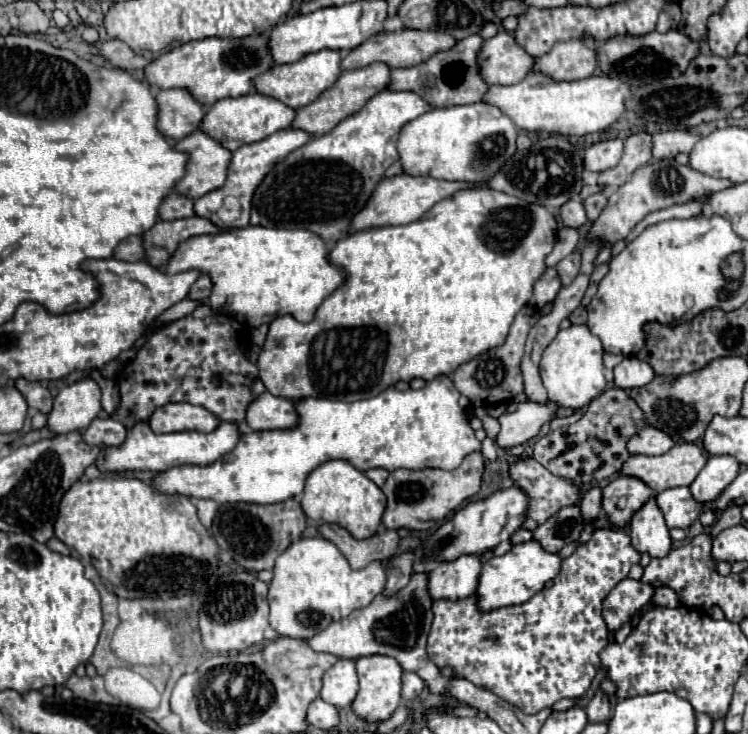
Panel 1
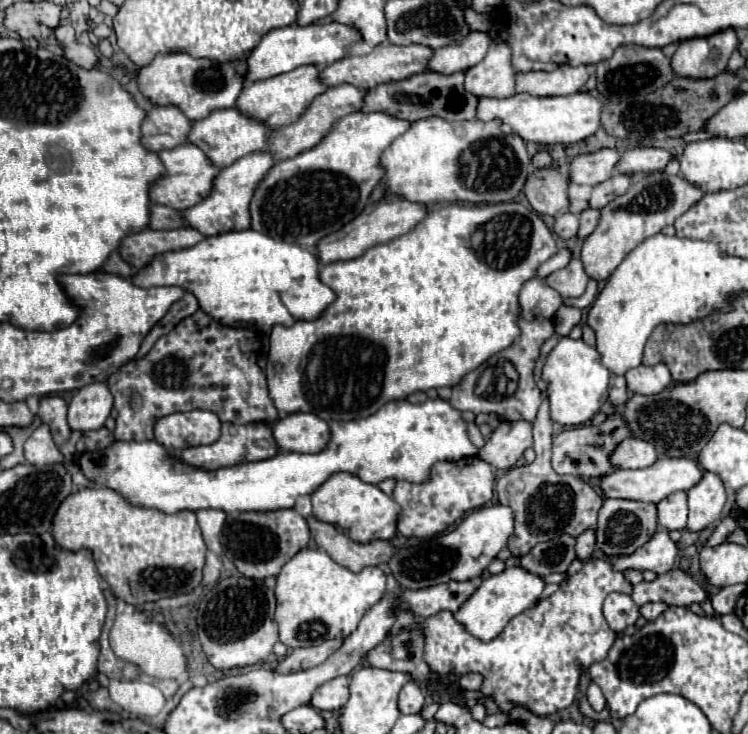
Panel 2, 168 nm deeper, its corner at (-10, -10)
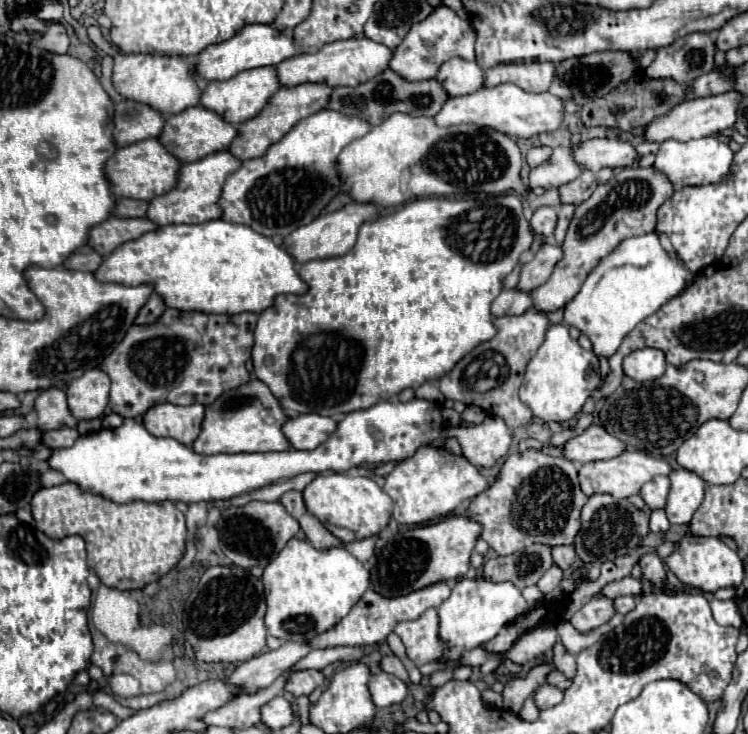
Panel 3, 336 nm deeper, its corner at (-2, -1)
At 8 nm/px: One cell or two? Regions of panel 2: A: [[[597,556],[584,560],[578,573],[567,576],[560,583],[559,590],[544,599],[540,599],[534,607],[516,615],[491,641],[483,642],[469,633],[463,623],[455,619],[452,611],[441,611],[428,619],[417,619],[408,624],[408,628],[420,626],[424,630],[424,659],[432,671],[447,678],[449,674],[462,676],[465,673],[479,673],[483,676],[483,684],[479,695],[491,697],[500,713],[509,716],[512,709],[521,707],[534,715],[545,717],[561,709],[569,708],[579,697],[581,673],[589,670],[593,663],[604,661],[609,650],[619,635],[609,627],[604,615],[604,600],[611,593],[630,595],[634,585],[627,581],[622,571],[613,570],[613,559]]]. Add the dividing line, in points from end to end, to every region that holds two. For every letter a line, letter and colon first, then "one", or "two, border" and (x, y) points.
A: one

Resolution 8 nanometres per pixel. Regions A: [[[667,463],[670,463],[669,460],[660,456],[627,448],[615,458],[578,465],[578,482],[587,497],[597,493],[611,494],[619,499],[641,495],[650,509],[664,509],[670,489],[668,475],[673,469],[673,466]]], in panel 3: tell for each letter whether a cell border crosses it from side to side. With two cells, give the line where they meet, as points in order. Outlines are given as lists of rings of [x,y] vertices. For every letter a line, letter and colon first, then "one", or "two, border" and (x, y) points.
A: two, border (667, 476), (660, 474), (653, 477), (638, 490), (639, 494)

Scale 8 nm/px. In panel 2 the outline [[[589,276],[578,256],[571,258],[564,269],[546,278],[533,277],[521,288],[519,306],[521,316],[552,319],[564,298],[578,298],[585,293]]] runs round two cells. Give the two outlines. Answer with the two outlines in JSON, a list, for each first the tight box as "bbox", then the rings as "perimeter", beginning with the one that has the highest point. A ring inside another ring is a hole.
[{"bbox":[545,256,589,298],"perimeter":[[[578,256],[571,258],[564,269],[559,269],[545,278],[548,286],[553,287],[562,298],[578,298],[585,293],[589,276]]]},{"bbox":[519,276,564,320],"perimeter":[[[535,276],[521,288],[519,295],[521,316],[525,319],[536,317],[553,320],[563,300],[564,298],[553,287],[548,286],[545,278]]]}]

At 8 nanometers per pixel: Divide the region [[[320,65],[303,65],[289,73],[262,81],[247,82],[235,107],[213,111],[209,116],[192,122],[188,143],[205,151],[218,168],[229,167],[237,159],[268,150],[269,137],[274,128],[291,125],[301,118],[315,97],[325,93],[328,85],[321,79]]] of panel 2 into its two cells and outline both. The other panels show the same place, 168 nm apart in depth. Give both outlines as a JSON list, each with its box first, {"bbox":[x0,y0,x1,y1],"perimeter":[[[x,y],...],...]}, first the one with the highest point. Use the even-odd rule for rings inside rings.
[{"bbox":[235,65,328,128],"perimeter":[[[303,65],[283,75],[276,75],[262,81],[247,82],[237,99],[235,108],[254,119],[261,119],[270,127],[280,128],[291,125],[301,118],[315,97],[327,91],[328,85],[321,79],[321,70],[320,65]]]},{"bbox":[188,107,274,168],"perimeter":[[[235,107],[213,111],[209,116],[192,122],[191,133],[188,135],[188,143],[205,151],[205,155],[218,168],[229,167],[237,159],[255,153],[268,150],[269,137],[274,130],[261,119],[254,119],[245,115]]]}]

